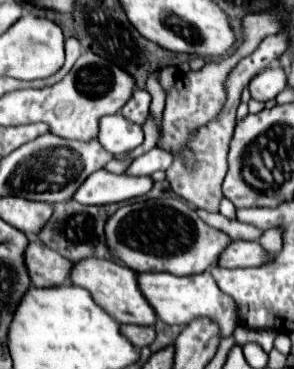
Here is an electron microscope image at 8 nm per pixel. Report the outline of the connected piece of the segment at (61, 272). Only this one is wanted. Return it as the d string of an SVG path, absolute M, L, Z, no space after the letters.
M30 239L26 249L26 265L34 287L58 287L70 281L72 261L64 259L60 253L44 247L38 239Z

